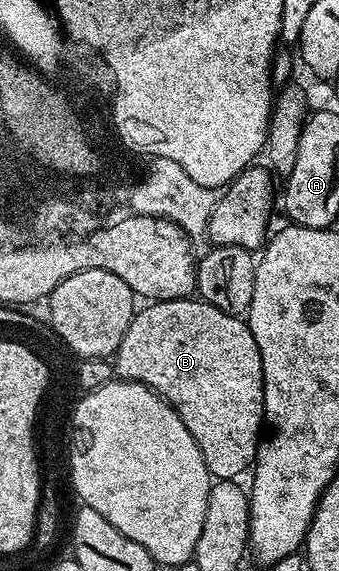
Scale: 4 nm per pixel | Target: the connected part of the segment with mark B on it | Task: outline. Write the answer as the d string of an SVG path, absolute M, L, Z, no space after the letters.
M193 296L180 297L178 300L155 300L147 304L147 309L139 308L130 321L128 331L124 331L124 339L120 339L118 350L112 357L113 368L117 376L124 381L137 381L140 385L147 385L153 389L171 409L174 414L188 427L188 435L196 443L196 447L202 452L202 458L206 460L206 469L211 478L220 481L233 481L241 478L241 473L251 468L254 457L258 454L258 443L264 432L264 371L260 363L260 347L256 347L256 339L252 339L252 331L249 324L241 316L225 313L218 307L214 307L201 299Z

